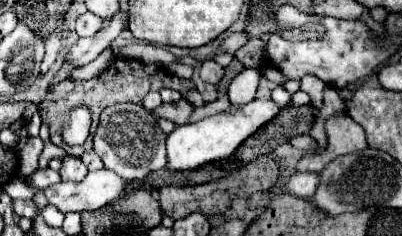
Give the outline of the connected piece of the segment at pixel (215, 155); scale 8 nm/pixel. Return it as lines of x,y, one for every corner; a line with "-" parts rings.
264,97
264,99
254,99
238,109
230,107
228,111
216,113
196,123
178,125
166,139
166,149
168,149
166,167
172,171
194,171
206,163
228,159
252,133
256,133
264,123
268,123
278,111
280,111
278,105
272,99

